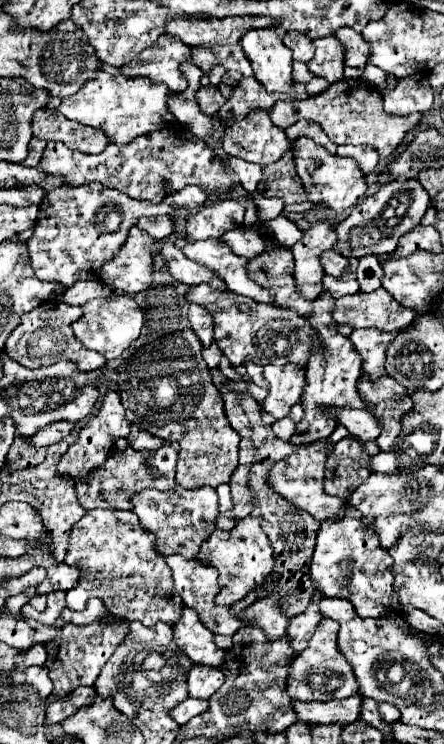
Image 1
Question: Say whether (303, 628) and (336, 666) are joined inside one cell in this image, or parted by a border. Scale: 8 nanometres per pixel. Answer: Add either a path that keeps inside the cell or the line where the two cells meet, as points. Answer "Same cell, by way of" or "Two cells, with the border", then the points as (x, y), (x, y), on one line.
Two cells, with the border (291, 660), (295, 659), (308, 646), (309, 640), (313, 635), (314, 629), (316, 628), (318, 621), (321, 621), (324, 617)

